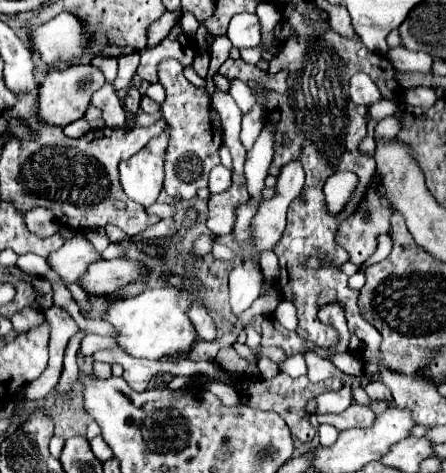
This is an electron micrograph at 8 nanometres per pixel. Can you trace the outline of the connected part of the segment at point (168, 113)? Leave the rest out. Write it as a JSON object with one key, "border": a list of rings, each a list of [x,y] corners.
{"border":[[[162,59],[158,63],[158,81],[166,89],[166,101],[162,103],[162,117],[170,127],[170,141],[166,149],[166,179],[164,191],[176,199],[194,199],[198,189],[208,185],[208,173],[220,163],[218,149],[222,145],[220,117],[210,107],[206,89],[196,89],[184,77],[184,67],[178,59]]]}

